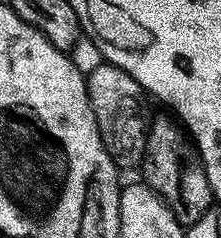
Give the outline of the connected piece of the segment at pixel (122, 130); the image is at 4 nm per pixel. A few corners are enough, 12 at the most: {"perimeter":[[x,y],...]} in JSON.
{"perimeter":[[123,69],[88,72],[91,109],[118,168],[149,150],[147,92]]}

